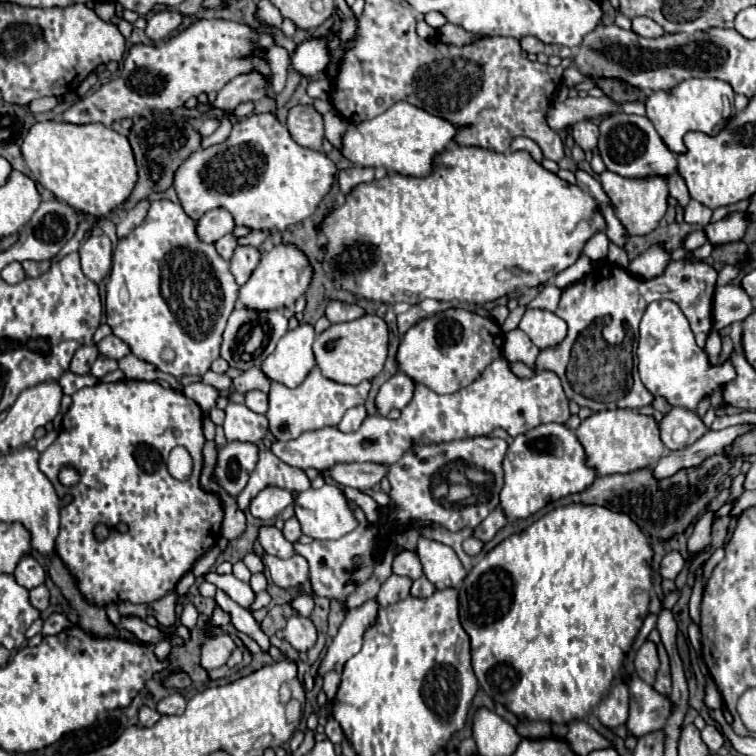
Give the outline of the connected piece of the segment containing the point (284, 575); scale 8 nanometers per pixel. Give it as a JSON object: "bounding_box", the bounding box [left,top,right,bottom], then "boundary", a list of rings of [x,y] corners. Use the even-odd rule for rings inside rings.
{"bounding_box":[264,555,308,587],"boundary":[[[264,555],[264,563],[270,569],[270,577],[278,587],[300,587],[308,579],[308,561],[302,555],[292,555],[288,559]]]}

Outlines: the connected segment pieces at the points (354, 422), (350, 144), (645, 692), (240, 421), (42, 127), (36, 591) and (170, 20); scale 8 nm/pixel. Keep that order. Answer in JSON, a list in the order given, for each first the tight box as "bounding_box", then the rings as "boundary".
[{"bounding_box":[338,405,366,433],"boundary":[[[360,405],[360,407],[352,407],[352,409],[348,409],[348,411],[344,413],[342,421],[338,423],[338,429],[344,431],[344,433],[356,431],[356,429],[362,425],[364,419],[366,419],[366,409],[364,409],[364,405]]]},{"bounding_box":[342,101,460,177],"boundary":[[[398,101],[376,119],[350,125],[342,137],[342,155],[360,167],[384,167],[390,173],[428,177],[434,171],[434,157],[446,151],[460,129],[442,117]]]},{"bounding_box":[628,673,670,739],"boundary":[[[636,673],[630,679],[630,713],[628,713],[628,735],[640,739],[652,731],[660,731],[670,713],[670,699],[656,693]]]},{"bounding_box":[224,403,268,443],"boundary":[[[228,403],[224,413],[224,433],[228,441],[258,443],[264,439],[264,433],[268,433],[268,419],[250,411],[246,405]]]},{"bounding_box":[22,121,138,217],"boundary":[[[42,121],[30,127],[28,135],[22,141],[22,155],[32,171],[32,179],[40,183],[44,189],[56,195],[56,199],[72,205],[76,211],[84,211],[96,217],[108,217],[116,207],[120,207],[128,195],[132,193],[138,173],[132,147],[128,139],[116,133],[102,123],[88,123],[88,125],[72,125],[72,123],[58,123],[58,121]]]},{"bounding_box":[30,585,50,611],"boundary":[[[40,585],[40,587],[34,587],[30,591],[30,603],[38,609],[38,611],[46,611],[48,605],[50,605],[50,593],[46,589],[46,585]]]},{"bounding_box":[146,11,182,41],"boundary":[[[160,11],[156,15],[152,15],[148,19],[148,27],[146,27],[146,35],[152,41],[162,41],[164,37],[168,37],[170,33],[174,33],[178,29],[178,25],[182,23],[182,13],[178,11]]]}]

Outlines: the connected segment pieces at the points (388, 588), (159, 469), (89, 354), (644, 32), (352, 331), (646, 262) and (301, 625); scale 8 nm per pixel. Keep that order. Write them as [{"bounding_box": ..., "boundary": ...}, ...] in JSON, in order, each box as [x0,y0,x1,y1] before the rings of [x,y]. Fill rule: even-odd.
[{"bounding_box":[376,575,412,607],"boundary":[[[390,575],[388,581],[380,587],[376,599],[380,603],[380,607],[386,607],[390,603],[402,601],[410,595],[410,587],[412,587],[412,579],[410,577],[400,577],[400,575]]]},{"bounding_box":[40,379,222,603],"boundary":[[[122,379],[122,381],[116,381],[116,383],[102,383],[100,381],[94,387],[84,387],[84,389],[76,391],[76,395],[72,395],[72,401],[74,403],[68,409],[68,413],[64,415],[62,431],[60,431],[56,443],[52,443],[52,447],[48,447],[48,451],[44,451],[40,455],[40,471],[50,479],[50,483],[56,489],[56,493],[60,497],[66,497],[66,495],[72,497],[72,501],[60,509],[60,535],[56,539],[56,553],[60,555],[60,559],[64,561],[64,565],[72,571],[72,575],[76,577],[78,587],[84,593],[84,597],[86,597],[86,591],[90,591],[90,593],[94,593],[98,597],[104,597],[104,601],[152,603],[152,601],[164,597],[170,589],[174,589],[176,583],[180,581],[180,577],[190,571],[190,567],[198,559],[198,555],[204,555],[220,539],[220,523],[222,523],[222,505],[220,505],[220,499],[216,495],[212,495],[212,493],[202,491],[200,485],[198,485],[198,477],[200,477],[200,469],[202,469],[202,447],[204,447],[204,441],[206,441],[204,435],[202,435],[202,411],[200,411],[200,407],[192,399],[188,399],[180,391],[164,389],[156,381],[134,381],[134,379]],[[176,445],[184,445],[190,451],[190,455],[192,455],[194,471],[192,471],[192,475],[190,475],[188,481],[178,481],[178,479],[174,479],[168,473],[168,467],[166,467],[168,453]],[[62,465],[72,465],[74,469],[78,469],[78,473],[80,473],[80,483],[78,485],[74,485],[74,487],[60,485],[58,471],[60,471]],[[96,523],[104,523],[108,527],[108,531],[110,531],[108,537],[102,543],[96,541],[94,535],[92,535],[92,529],[94,529]]]},{"bounding_box":[70,343,100,375],"boundary":[[[96,343],[80,347],[80,349],[76,351],[72,363],[70,363],[70,371],[72,371],[72,373],[80,373],[80,375],[82,375],[82,373],[88,373],[90,367],[92,367],[92,363],[98,359],[98,355],[100,355],[100,353],[98,353]]]},{"bounding_box":[632,17,664,37],"boundary":[[[634,17],[632,19],[632,31],[638,33],[640,37],[660,37],[664,35],[664,29],[652,21],[650,17]]]},{"bounding_box":[314,315,388,385],"boundary":[[[362,315],[356,321],[330,325],[314,341],[314,357],[322,375],[348,385],[358,385],[364,379],[374,379],[388,357],[388,325],[378,315]]]},{"bounding_box":[628,243,670,279],"boundary":[[[656,243],[648,247],[642,255],[638,255],[634,261],[630,261],[628,271],[640,279],[654,279],[660,277],[668,265],[670,265],[670,253],[662,243]]]},{"bounding_box":[280,615,316,651],"boundary":[[[294,615],[288,619],[286,629],[280,631],[280,637],[284,637],[296,651],[308,651],[316,643],[316,627],[308,617]]]}]

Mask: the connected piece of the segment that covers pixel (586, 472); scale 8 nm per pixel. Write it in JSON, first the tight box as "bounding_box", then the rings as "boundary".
{"bounding_box":[500,423,598,519],"boundary":[[[560,423],[538,425],[532,431],[518,435],[512,441],[512,445],[508,447],[502,465],[504,465],[504,489],[500,493],[500,505],[506,513],[506,517],[514,517],[514,519],[526,519],[552,501],[558,501],[558,499],[572,495],[572,493],[582,493],[598,477],[596,469],[586,463],[586,453],[584,453],[582,443],[578,441],[576,433],[572,429],[568,429],[566,425],[560,425]]]}

